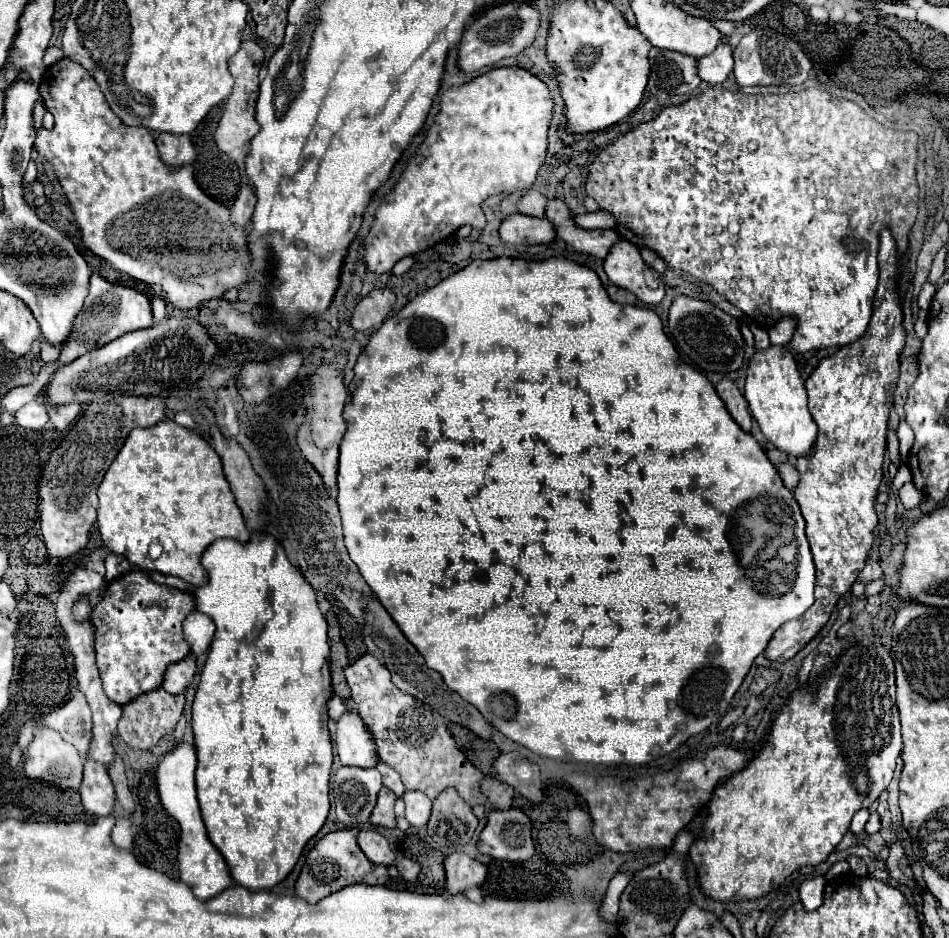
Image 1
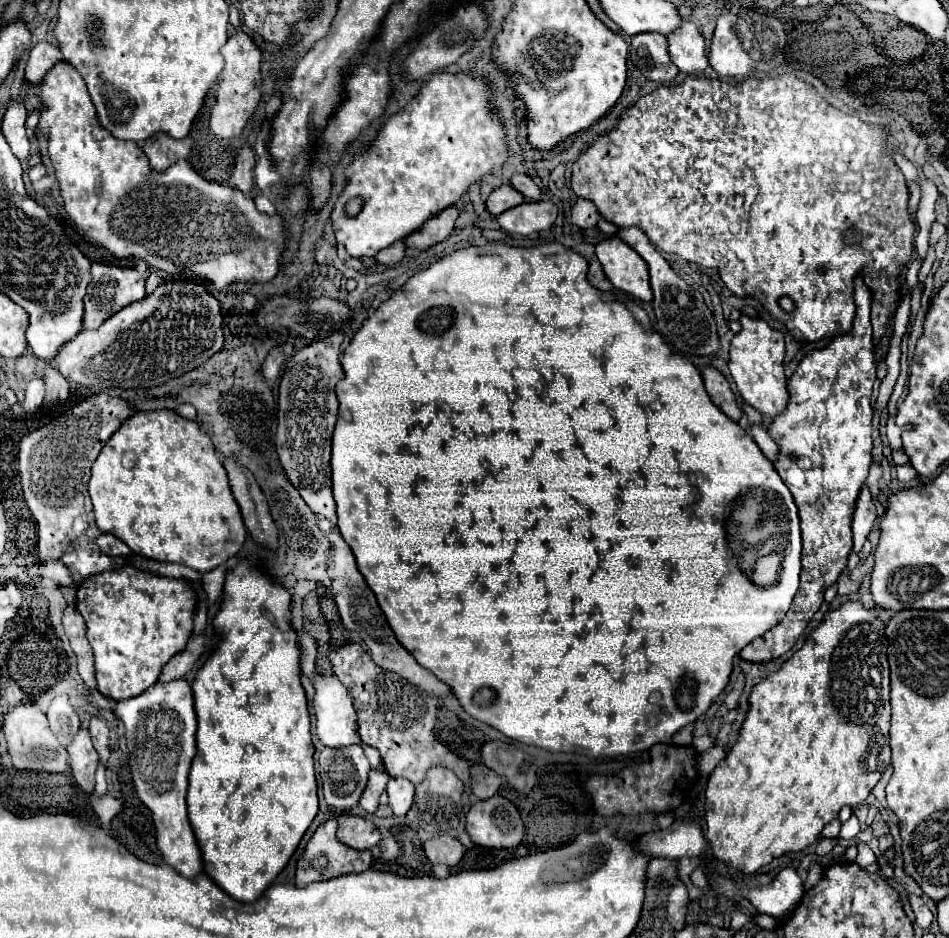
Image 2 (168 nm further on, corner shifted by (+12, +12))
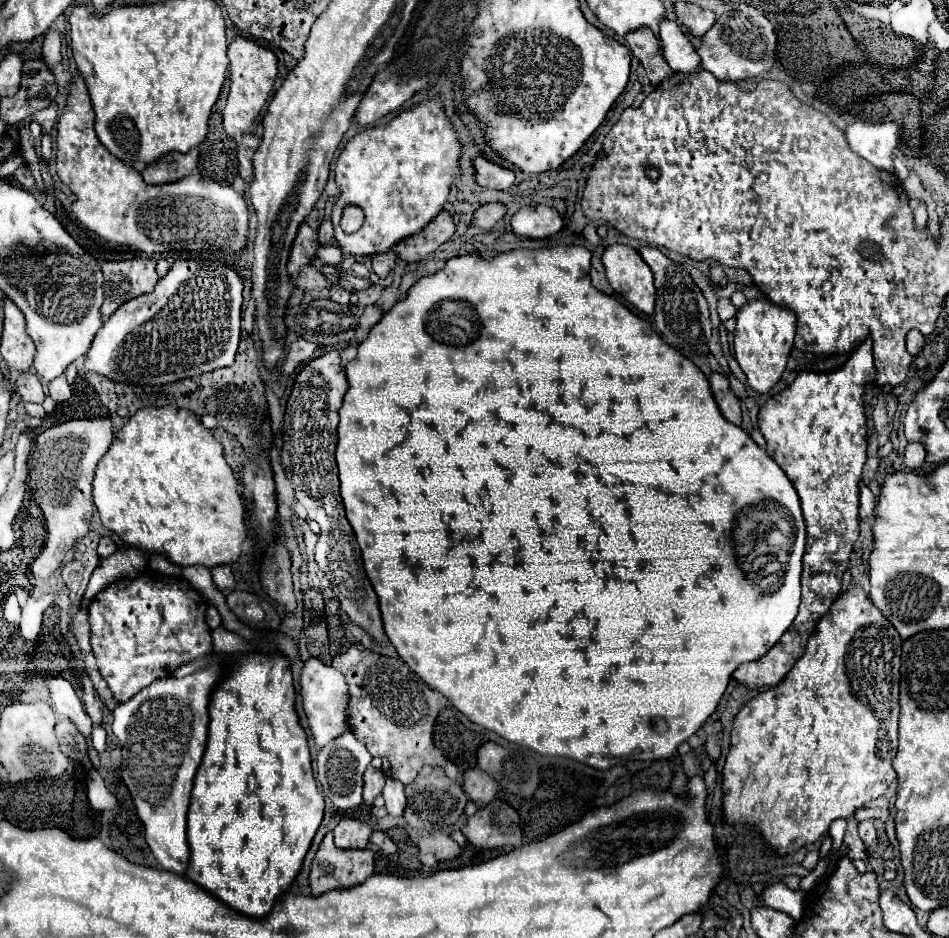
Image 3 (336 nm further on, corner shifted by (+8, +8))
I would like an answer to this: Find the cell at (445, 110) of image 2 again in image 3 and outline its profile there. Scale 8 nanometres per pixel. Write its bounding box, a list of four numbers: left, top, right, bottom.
[332,96,462,256]

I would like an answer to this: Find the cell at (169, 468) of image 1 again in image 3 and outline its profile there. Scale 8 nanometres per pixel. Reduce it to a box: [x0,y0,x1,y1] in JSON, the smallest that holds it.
[92,406,246,568]

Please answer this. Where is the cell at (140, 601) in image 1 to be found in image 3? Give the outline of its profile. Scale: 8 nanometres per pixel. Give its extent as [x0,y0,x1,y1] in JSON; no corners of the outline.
[88,572,212,702]

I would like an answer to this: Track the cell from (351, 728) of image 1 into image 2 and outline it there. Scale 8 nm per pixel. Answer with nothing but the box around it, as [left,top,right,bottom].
[314,674,360,746]

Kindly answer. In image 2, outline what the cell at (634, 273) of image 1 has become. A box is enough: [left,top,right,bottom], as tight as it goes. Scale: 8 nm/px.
[596,236,652,302]

